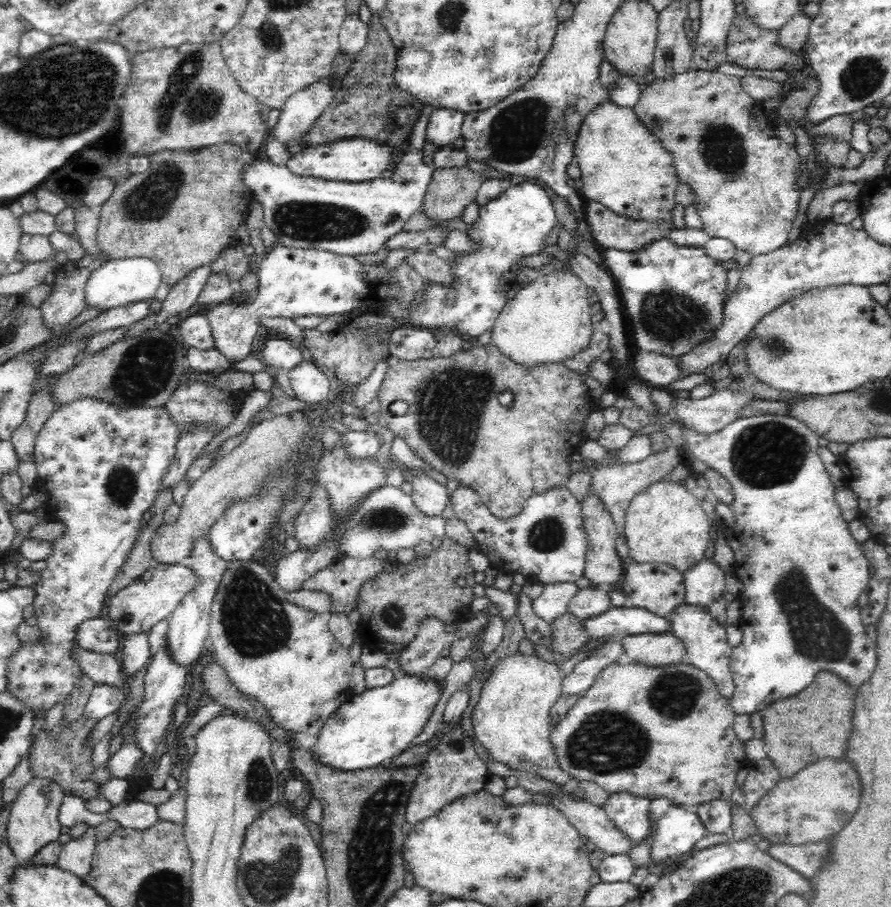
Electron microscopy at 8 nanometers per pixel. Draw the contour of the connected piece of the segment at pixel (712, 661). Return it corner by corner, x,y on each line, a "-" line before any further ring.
680,604
680,608
676,608
670,618
670,634
676,636
684,646
686,646
686,654
688,654
688,662
698,668
700,672
704,672
720,690
720,696
724,698
732,698
734,696
734,680
730,674
730,658
732,658
732,650
728,646
728,634
726,634
726,626
718,624
712,616
710,616
710,608
706,606
690,606
690,604

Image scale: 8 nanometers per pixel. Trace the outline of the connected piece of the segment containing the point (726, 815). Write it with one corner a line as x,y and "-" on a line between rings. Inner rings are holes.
716,798
716,800
700,804
694,810
696,810
698,818
702,820
702,824
706,826
708,836
712,836
712,834
732,836
732,816
734,816
732,802

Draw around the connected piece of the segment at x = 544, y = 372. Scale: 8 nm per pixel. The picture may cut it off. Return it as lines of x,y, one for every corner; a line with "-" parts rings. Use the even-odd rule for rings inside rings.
494,344
474,346
468,352
460,350
450,358
434,356
412,362
400,360
398,366
390,366
384,374
378,400
384,424
396,436
404,438
418,458
430,464
436,472
442,472
448,480
458,480
462,486
478,492
490,512
502,520
518,516
530,496
564,486
564,480
572,474
570,456
588,440
588,434
584,432
586,420
592,412
600,410
578,372
552,362
548,366
534,364
532,368
526,368
504,356
-
504,390
514,392
514,402
510,406
498,402
498,394
-
396,400
408,404
404,416
394,416
390,412
390,406

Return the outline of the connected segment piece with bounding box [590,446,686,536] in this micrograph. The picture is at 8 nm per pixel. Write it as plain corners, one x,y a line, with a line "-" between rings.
670,446
664,452
652,452
648,458
644,458
642,462
636,462
636,464
618,464
618,466
600,466
600,464
596,464
594,474
592,474
592,482
590,482
590,490
594,494
598,494
602,498
602,502
606,504
606,510
612,514
620,536
624,534
624,528
626,528
626,510
628,510
632,498
638,492
642,492
644,488
648,488
656,482
668,480
670,472
678,464
682,464
684,460
686,460
686,450

